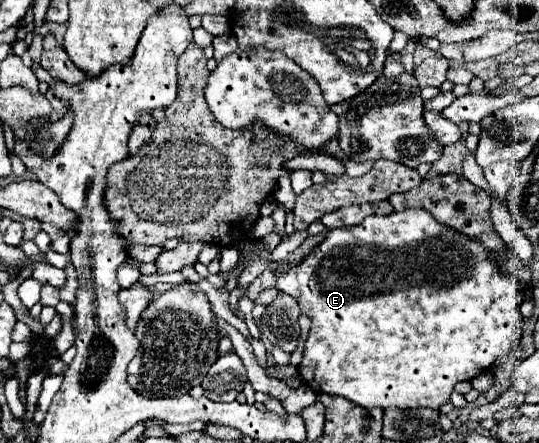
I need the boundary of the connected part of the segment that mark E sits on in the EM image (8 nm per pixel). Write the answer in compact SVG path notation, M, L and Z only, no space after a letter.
M406 209L402 213L390 213L386 217L380 215L370 215L366 217L360 225L352 227L342 227L342 229L328 229L326 241L310 253L310 257L302 259L302 265L296 265L276 281L276 289L282 293L294 297L300 305L300 313L310 317L312 327L310 335L304 343L304 353L302 361L298 365L302 381L316 393L328 393L328 395L338 395L346 397L348 401L354 401L356 405L364 409L422 409L430 407L438 411L444 403L450 401L450 393L454 391L454 385L458 381L470 381L476 375L484 373L500 355L506 351L514 349L516 343L520 341L522 333L522 317L520 317L520 303L522 303L522 285L508 277L504 271L498 269L494 261L488 259L488 251L478 245L478 241L468 239L466 235L440 225L426 209Z

